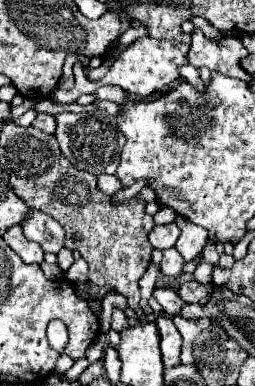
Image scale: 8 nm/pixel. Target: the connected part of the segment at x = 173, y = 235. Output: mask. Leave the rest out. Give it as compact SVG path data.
M167 223L167 225L155 225L153 231L149 233L149 241L155 249L169 249L175 245L179 237L179 227L175 223Z

